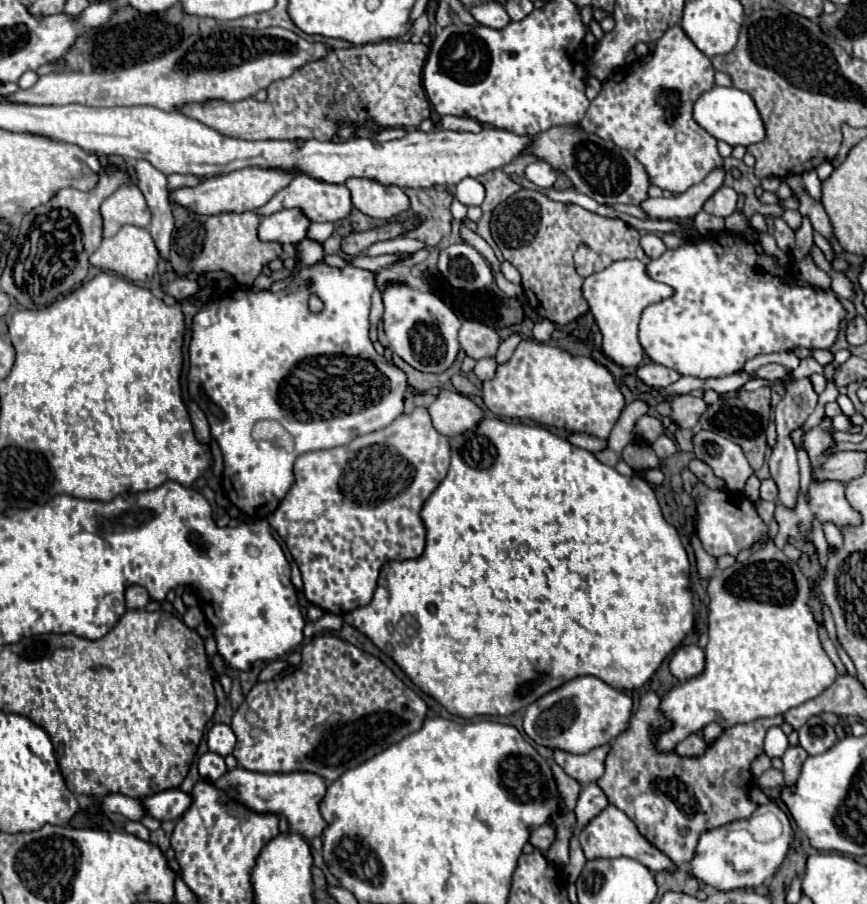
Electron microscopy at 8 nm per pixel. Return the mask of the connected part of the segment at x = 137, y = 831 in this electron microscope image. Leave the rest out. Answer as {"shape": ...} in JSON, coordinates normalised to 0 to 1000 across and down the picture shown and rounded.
{"shape":[[[146,908],[144,910],[144,919],[156,924],[156,926],[160,926],[160,928],[165,928],[165,930],[172,930],[172,917],[160,908]]]}

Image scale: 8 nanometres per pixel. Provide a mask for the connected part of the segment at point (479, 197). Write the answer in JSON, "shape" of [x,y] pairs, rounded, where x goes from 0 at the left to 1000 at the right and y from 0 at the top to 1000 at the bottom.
{"shape":[[[534,198],[525,205],[525,219],[536,227],[555,227],[559,220],[559,207],[550,198]]]}

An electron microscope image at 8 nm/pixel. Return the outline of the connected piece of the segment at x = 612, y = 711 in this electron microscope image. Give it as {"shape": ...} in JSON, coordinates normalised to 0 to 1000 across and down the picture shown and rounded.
{"shape":[[[684,747],[663,749],[649,756],[645,762],[622,771],[612,778],[603,791],[603,809],[619,822],[633,829],[647,829],[654,833],[677,833],[691,824],[698,824],[714,813],[728,793],[728,771],[702,760]]]}

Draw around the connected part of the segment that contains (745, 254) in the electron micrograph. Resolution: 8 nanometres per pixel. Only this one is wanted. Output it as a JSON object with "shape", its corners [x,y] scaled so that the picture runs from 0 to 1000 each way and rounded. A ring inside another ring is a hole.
{"shape":[[[829,258],[827,262],[813,262],[795,267],[783,275],[769,275],[760,287],[749,289],[746,302],[755,311],[769,313],[779,320],[779,329],[751,337],[742,344],[737,360],[737,377],[744,390],[760,404],[779,408],[785,415],[799,415],[806,419],[836,417],[857,408],[859,399],[894,388],[912,388],[917,384],[956,386],[968,368],[968,357],[975,353],[975,342],[965,333],[961,322],[912,317],[903,306],[889,298],[903,298],[892,284],[887,284],[875,269],[862,269],[855,260]]]}

